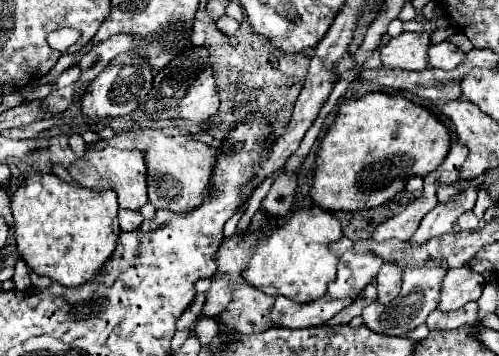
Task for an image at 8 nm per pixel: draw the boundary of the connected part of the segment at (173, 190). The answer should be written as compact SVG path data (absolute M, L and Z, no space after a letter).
M140 129L118 133L108 141L118 149L146 151L148 165L148 197L156 209L168 209L172 213L188 213L208 201L212 193L212 171L216 167L216 149L190 141L184 129Z

